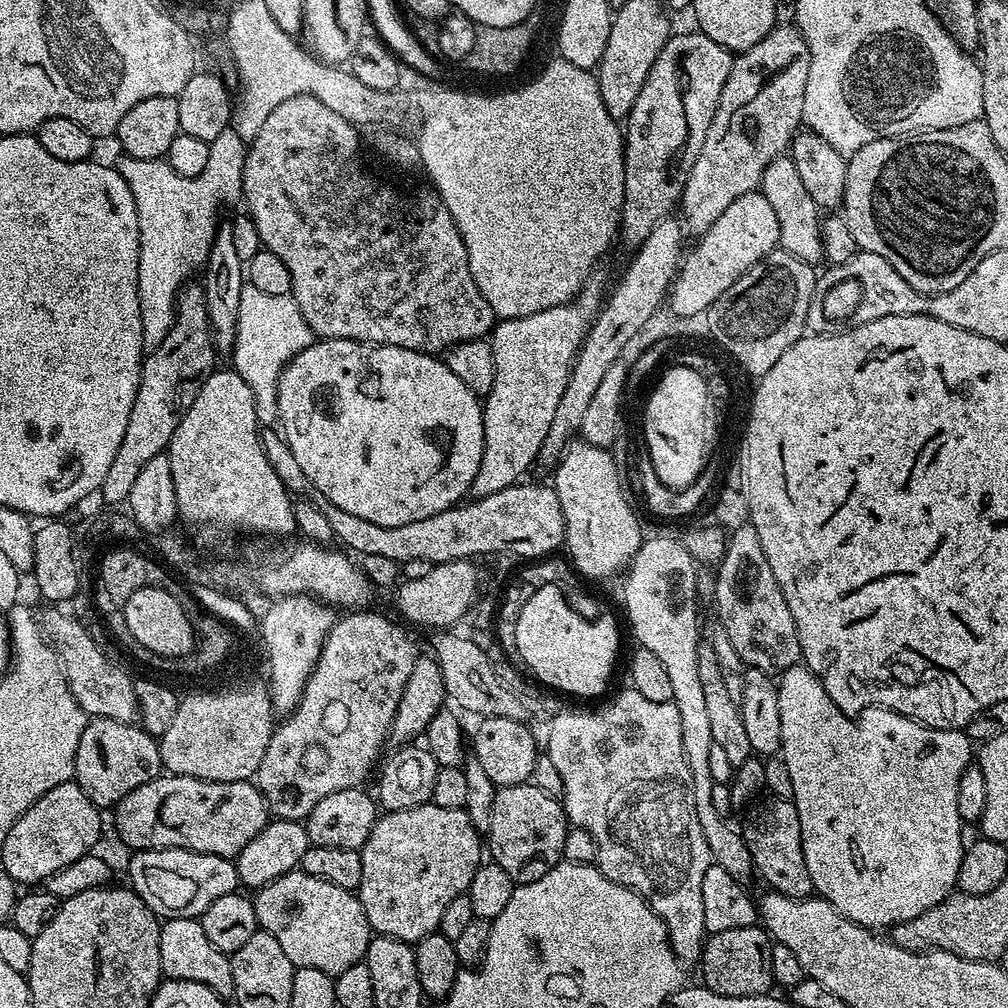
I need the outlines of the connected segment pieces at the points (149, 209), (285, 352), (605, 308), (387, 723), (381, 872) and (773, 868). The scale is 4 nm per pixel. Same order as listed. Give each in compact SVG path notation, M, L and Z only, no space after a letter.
M231 130L218 134L218 138L210 141L210 159L206 162L206 170L198 174L198 178L182 178L174 174L167 159L151 160L150 158L134 158L121 155L118 171L130 186L130 194L134 194L134 206L138 210L138 226L140 227L140 257L138 258L138 302L142 314L142 342L145 353L150 353L162 346L162 338L170 334L170 326L176 317L176 295L180 289L193 279L192 272L199 273L203 264L208 261L212 249L212 239L216 236L218 219L216 211L223 204L240 204L244 194L244 159L248 157L246 142L240 135Z
M246 290L238 306L236 323L236 347L231 357L231 367L250 386L256 401L256 421L261 426L275 425L280 419L278 414L278 392L280 375L299 352L306 350L314 342L298 302L289 294L262 294Z
M679 219L663 220L654 226L650 238L646 238L646 242L642 242L642 246L631 253L632 261L629 262L628 269L621 274L616 289L607 293L592 327L580 344L580 353L572 363L568 385L566 390L562 390L562 398L558 398L558 407L554 409L554 419L550 421L546 442L542 442L540 447L539 467L552 470L560 463L561 456L579 433L582 417L586 415L588 405L598 391L606 370L610 370L610 366L614 366L614 362L625 355L628 343L651 322L652 315L659 310L660 304L662 308L682 263L680 236L682 237L682 224Z
M352 610L333 623L296 711L281 723L284 724L281 728L279 725L272 733L270 746L266 746L266 754L262 757L262 766L258 766L254 783L264 796L273 817L303 821L310 810L322 802L322 798L335 794L337 790L363 785L372 763L374 768L381 755L380 747L384 740L386 744L406 678L410 678L410 670L418 659L418 651L408 637L409 629L403 623L372 611Z
M429 802L422 806L414 806L410 810L384 812L377 819L376 825L370 830L370 838L366 838L366 842L358 851L362 858L362 882L358 889L358 895L362 902L362 910L370 922L373 933L389 936L390 938L398 938L402 942L415 946L422 938L426 938L430 933L439 929L442 922L442 914L446 914L446 906L450 906L450 902L454 902L454 898L467 893L468 887L471 885L471 879L474 878L475 872L479 870L482 863L482 857L480 857L480 852L482 856L482 836L470 822L465 809L446 810L446 806L438 806Z
M772 796L761 804L753 803L744 813L742 835L750 850L753 869L768 883L773 892L791 900L806 900L813 895L810 874L806 870L806 858L802 854L802 826L798 822L798 810L791 799Z

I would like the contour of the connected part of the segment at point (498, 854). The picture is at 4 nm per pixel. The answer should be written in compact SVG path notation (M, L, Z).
M531 782L497 787L486 833L490 860L506 870L515 885L538 882L555 864L564 860L563 844L570 829L564 805L550 794L542 794Z

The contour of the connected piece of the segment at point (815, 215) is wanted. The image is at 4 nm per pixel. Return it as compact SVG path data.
M791 155L780 156L770 162L770 166L766 166L764 176L760 179L759 191L763 192L766 202L770 202L774 215L778 218L779 251L807 264L819 265L818 262L824 260L824 247L820 236L822 212L816 207L814 198L810 198L810 193L806 191L806 185L802 183L798 166L794 166Z

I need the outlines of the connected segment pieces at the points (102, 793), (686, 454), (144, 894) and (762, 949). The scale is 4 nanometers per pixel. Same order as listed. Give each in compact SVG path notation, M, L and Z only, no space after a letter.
M92 718L85 723L82 738L78 738L74 783L101 810L120 803L130 790L138 790L146 782L161 775L160 745L135 723Z
M676 364L664 373L659 373L660 381L656 389L648 396L648 405L644 408L644 431L642 437L648 447L654 470L658 478L672 489L690 487L698 478L705 466L706 457L709 455L708 438L710 438L709 424L706 422L706 394L707 381L696 371L687 369L686 366Z
M149 848L131 853L128 876L132 891L137 892L157 917L199 918L222 894L237 891L236 865L229 857L191 852L185 848Z
M760 926L711 933L705 939L704 951L700 953L698 961L698 969L704 975L703 987L726 998L769 995L774 988L770 970L772 945L767 931Z

